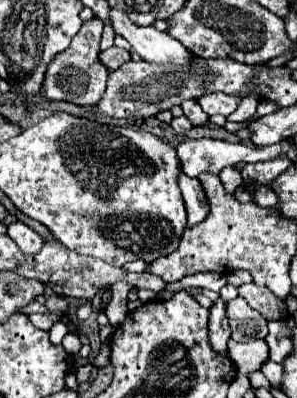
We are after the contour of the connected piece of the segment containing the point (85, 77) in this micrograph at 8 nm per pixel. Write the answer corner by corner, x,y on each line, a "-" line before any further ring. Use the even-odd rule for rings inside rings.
93,17
81,25
79,35
75,35
69,49
55,55
55,59
47,67
45,81
43,81
43,95
49,101
67,101
67,103
75,103
75,105
95,105
101,99
101,95
105,91
107,75
109,75
109,69
103,69
103,63
99,59
101,33
103,33
103,21

